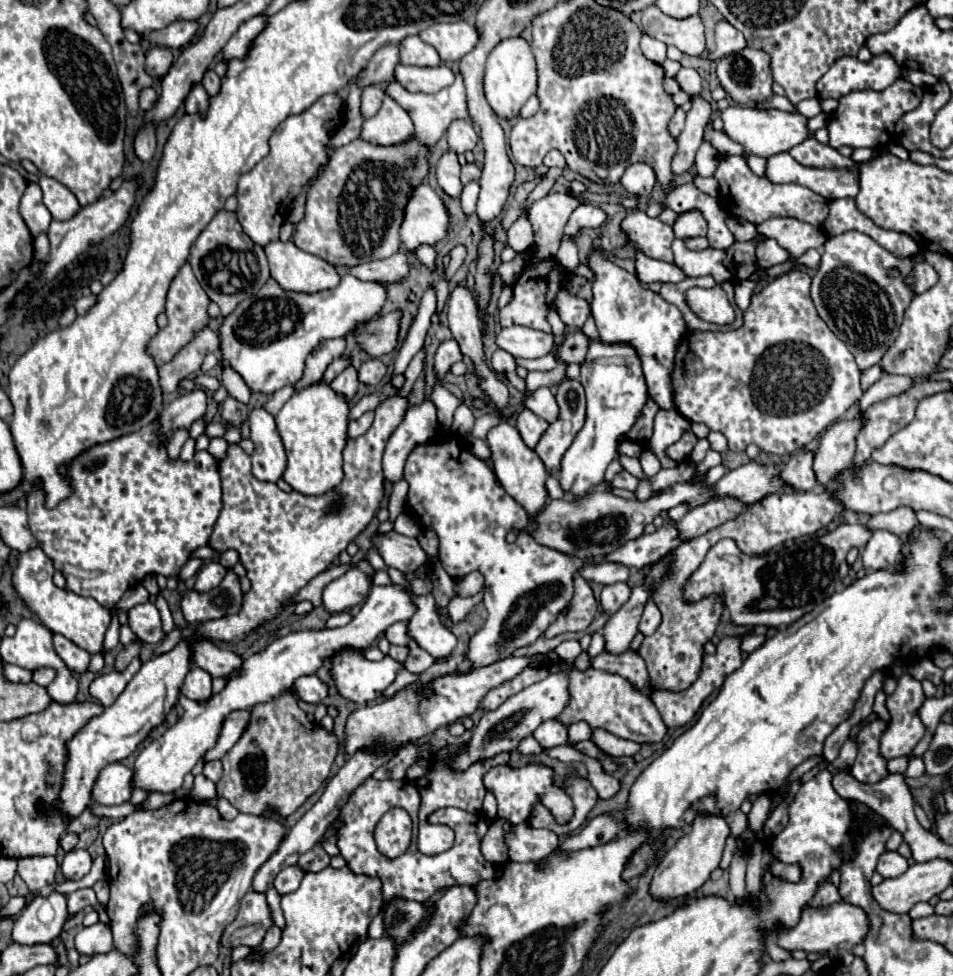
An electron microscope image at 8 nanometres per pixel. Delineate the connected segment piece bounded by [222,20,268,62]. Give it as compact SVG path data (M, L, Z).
M248 20L248 22L244 22L244 24L238 28L238 32L236 32L236 34L228 40L228 44L224 46L224 50L222 50L222 60L224 60L224 62L230 62L232 58L238 58L238 60L246 58L250 46L252 46L252 42L254 42L254 38L266 28L266 24L268 24L268 20Z

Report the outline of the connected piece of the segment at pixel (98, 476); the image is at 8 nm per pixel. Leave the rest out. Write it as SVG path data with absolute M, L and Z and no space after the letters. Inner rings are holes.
M158 420L112 442L90 446L70 464L60 466L58 474L70 480L72 494L58 502L56 508L44 508L42 482L36 480L26 496L28 526L38 546L54 562L54 568L64 574L66 588L82 596L92 596L108 608L148 574L178 578L192 552L208 544L212 526L220 514L222 488L218 462L208 454L208 450L194 452L194 460L188 462L170 460Z

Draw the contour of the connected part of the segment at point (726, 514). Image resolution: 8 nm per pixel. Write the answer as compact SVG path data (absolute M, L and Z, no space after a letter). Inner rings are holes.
M718 498L716 502L706 502L696 510L688 510L686 516L676 526L680 526L684 540L692 540L724 524L728 518L742 514L744 510L748 510L748 506L740 506L740 502L736 502L734 498L724 498L724 500Z

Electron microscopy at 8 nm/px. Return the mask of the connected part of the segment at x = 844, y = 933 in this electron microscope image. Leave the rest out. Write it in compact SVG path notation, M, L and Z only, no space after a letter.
M838 902L830 906L810 906L806 904L800 916L800 922L794 928L786 928L782 924L776 924L776 938L778 946L792 952L792 950L804 950L804 952L818 952L818 954L836 954L836 952L850 952L856 944L862 944L864 934L868 934L868 918L864 910L858 906Z

